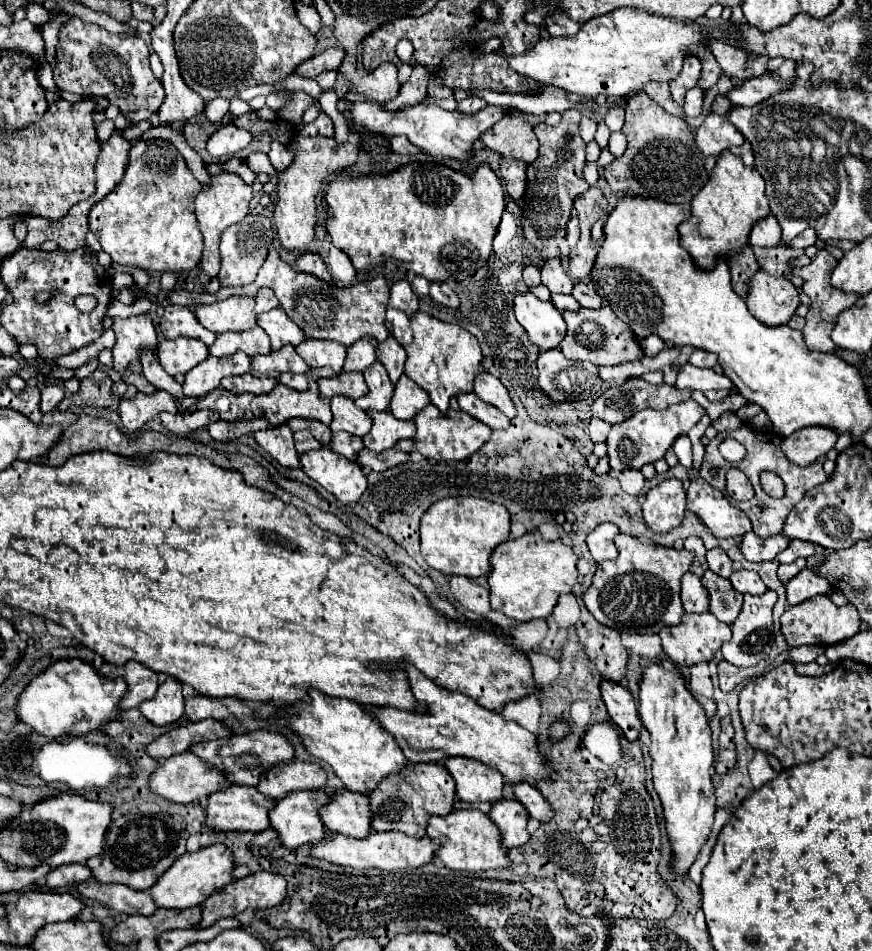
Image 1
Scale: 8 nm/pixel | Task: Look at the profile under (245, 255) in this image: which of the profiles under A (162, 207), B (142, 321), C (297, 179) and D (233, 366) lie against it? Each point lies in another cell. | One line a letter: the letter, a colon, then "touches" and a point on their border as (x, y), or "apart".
A: apart
B: apart
C: touches (274, 224)
D: apart

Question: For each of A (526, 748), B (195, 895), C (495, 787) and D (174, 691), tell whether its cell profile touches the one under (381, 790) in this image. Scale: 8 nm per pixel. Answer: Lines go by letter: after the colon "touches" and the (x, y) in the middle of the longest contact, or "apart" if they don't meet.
A: touches (425, 761)
B: apart
C: touches (452, 777)
D: apart

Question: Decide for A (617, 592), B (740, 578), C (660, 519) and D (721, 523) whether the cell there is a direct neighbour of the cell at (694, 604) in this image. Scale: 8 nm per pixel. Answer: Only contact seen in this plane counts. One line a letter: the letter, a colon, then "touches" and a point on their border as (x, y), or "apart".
A: touches (679, 593)
B: apart
C: apart
D: apart

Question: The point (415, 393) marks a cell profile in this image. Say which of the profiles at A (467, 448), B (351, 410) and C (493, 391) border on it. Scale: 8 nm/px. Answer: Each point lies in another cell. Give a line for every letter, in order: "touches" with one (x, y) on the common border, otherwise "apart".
A: touches (421, 409)
B: apart
C: apart

